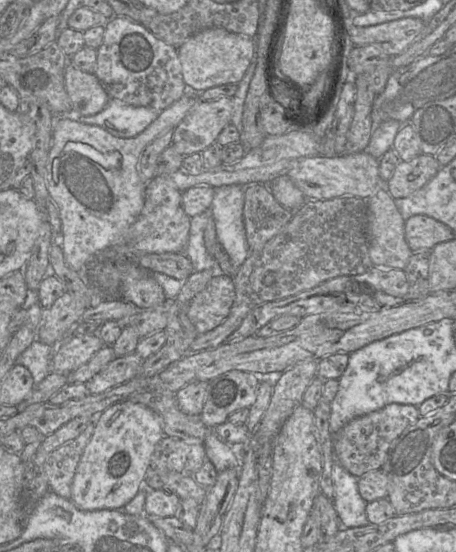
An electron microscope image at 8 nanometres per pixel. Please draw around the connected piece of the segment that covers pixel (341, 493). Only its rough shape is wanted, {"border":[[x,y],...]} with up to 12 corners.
{"border":[[335,461],[333,505],[342,528],[370,524],[358,478]]}

